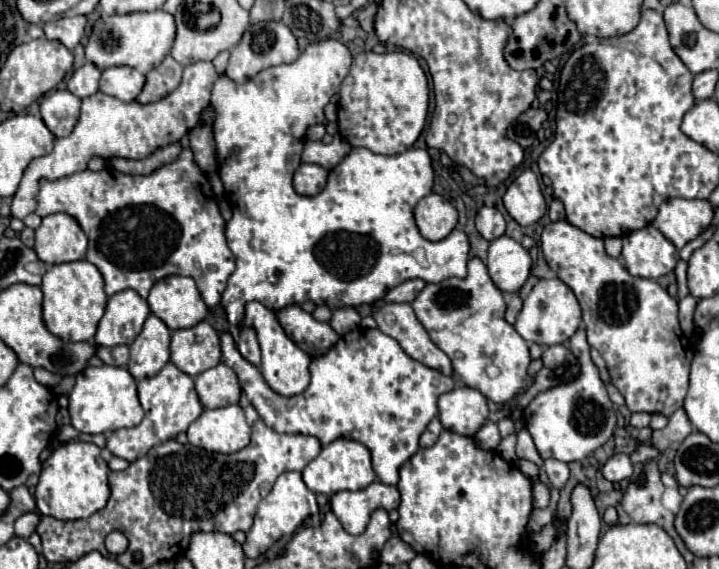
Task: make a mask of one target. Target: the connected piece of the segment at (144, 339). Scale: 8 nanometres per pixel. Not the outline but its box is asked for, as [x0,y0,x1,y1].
[127,315,171,381]

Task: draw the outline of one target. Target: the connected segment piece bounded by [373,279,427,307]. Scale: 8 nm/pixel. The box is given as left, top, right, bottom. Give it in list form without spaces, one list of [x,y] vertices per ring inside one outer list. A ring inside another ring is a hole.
[[[409,279],[409,281],[405,281],[405,283],[401,283],[401,285],[397,285],[397,287],[393,287],[387,295],[385,295],[385,299],[381,299],[379,303],[375,303],[373,307],[377,307],[377,305],[381,305],[381,303],[385,303],[385,301],[397,301],[397,303],[411,303],[415,297],[417,297],[417,293],[425,287],[427,283],[423,281],[423,279]]]

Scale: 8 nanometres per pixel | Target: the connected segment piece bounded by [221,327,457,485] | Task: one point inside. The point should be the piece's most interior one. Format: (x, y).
(366, 388)

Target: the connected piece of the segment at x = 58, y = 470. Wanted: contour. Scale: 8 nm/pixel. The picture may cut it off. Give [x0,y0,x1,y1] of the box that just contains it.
[35,441,109,519]

